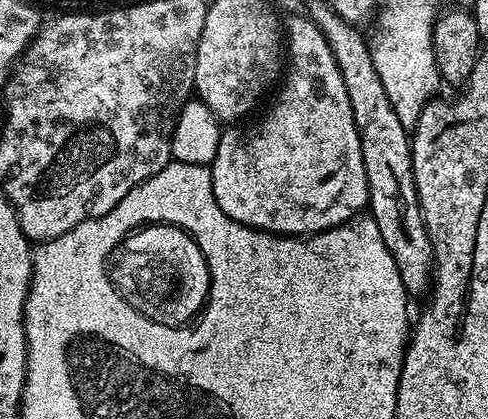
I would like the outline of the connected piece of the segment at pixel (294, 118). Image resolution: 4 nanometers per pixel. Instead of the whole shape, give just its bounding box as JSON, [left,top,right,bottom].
[211,16,368,236]

